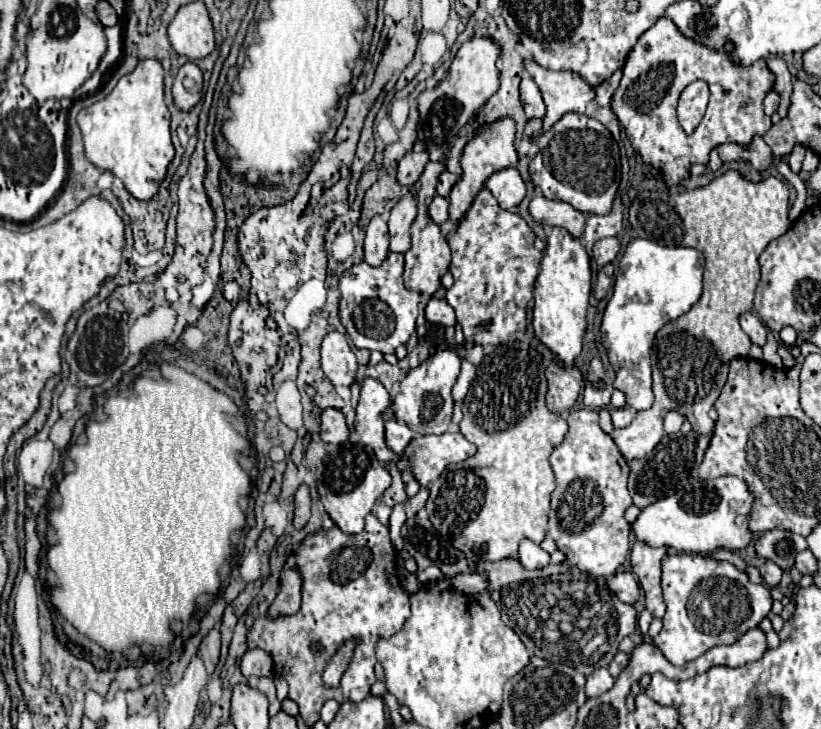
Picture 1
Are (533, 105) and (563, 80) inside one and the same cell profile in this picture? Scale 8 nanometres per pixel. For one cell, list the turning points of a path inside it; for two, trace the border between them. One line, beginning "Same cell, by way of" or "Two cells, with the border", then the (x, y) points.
Two cells, with the border (528, 75), (531, 75), (534, 78), (534, 81), (536, 82), (536, 85), (540, 88), (541, 94), (544, 98), (545, 119), (542, 120)

